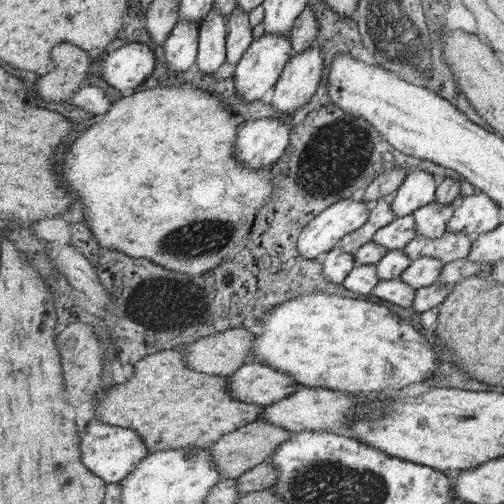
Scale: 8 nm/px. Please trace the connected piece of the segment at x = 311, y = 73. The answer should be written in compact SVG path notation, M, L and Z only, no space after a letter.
M310 46L304 52L294 54L275 84L271 102L274 110L282 117L294 115L314 96L326 70L320 46Z

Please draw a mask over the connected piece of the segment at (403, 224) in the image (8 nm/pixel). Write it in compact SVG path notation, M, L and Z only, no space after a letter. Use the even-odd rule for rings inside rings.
M414 214L402 218L396 217L390 224L378 230L372 240L388 251L403 250L416 236L415 222Z

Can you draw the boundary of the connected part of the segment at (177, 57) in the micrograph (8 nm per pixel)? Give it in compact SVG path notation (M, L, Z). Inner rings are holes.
M178 20L163 44L165 64L175 79L184 74L196 60L200 25L188 20Z

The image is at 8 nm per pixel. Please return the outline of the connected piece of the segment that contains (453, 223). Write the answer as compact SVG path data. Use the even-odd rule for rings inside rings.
M477 191L460 199L452 218L448 219L446 232L464 232L472 241L480 234L494 230L499 225L500 208L490 196Z

